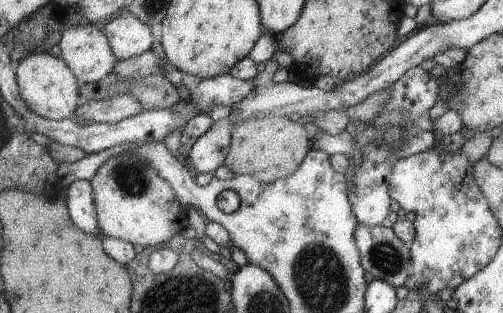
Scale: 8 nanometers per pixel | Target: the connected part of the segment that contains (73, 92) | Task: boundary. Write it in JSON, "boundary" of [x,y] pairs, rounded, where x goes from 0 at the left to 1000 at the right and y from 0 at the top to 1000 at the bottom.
{"boundary":[[[64,169],[34,217],[34,265],[40,304],[56,348],[87,380],[103,387],[143,374],[159,339],[159,265],[139,211],[121,179],[99,169]]]}

